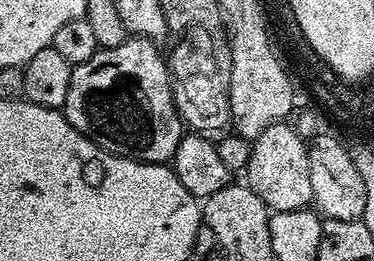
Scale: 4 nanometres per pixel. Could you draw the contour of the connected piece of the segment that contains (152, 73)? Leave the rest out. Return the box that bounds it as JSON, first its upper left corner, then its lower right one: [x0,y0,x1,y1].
[64,37,184,164]

